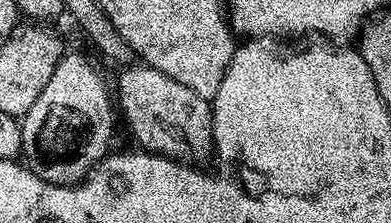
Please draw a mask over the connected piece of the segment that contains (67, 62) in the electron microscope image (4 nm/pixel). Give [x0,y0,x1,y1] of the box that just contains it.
[22,54,117,185]

